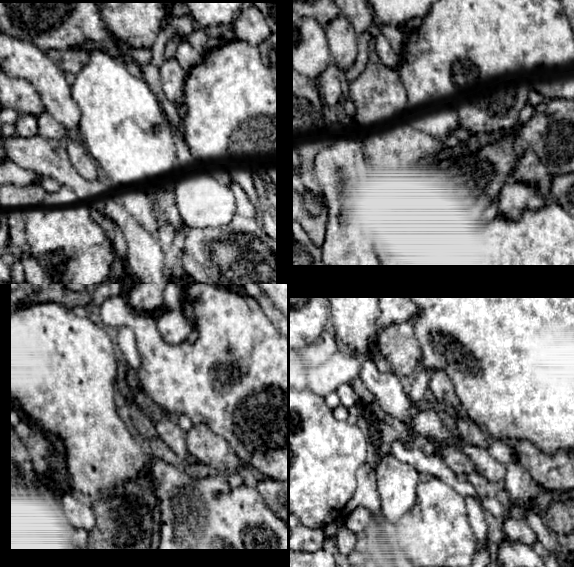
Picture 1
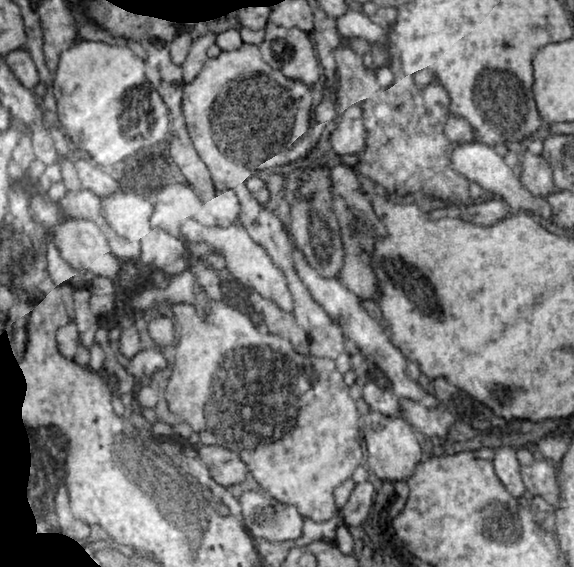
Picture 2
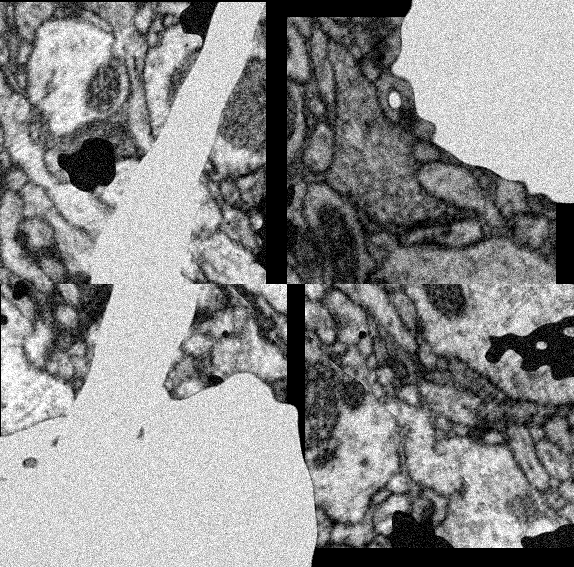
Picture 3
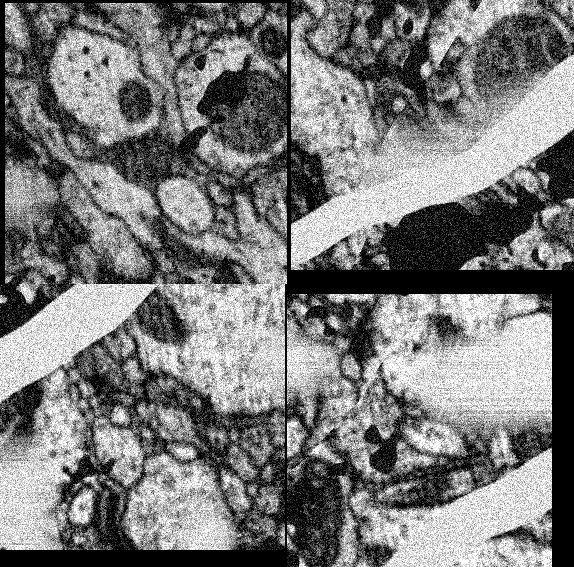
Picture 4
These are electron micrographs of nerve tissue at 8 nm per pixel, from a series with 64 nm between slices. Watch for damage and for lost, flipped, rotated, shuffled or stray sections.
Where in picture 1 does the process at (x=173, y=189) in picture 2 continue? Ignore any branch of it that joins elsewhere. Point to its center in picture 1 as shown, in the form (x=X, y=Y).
(x=202, y=202)

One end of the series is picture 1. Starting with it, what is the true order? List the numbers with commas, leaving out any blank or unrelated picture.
1, 4, 3, 2

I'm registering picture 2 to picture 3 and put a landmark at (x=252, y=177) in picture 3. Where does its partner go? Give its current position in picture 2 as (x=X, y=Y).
(x=280, y=174)

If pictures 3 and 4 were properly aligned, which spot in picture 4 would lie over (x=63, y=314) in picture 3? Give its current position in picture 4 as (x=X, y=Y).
(x=356, y=10)

